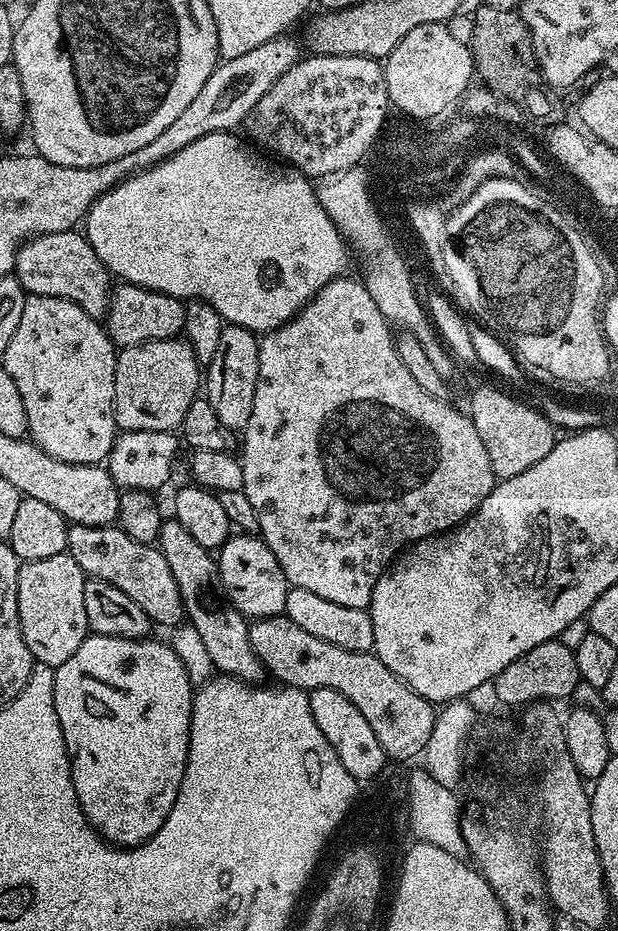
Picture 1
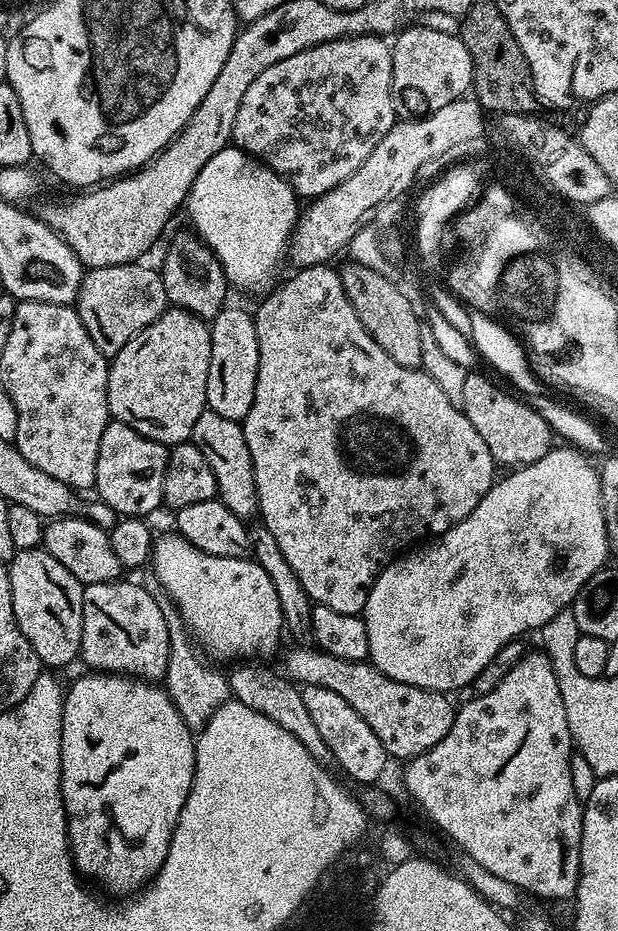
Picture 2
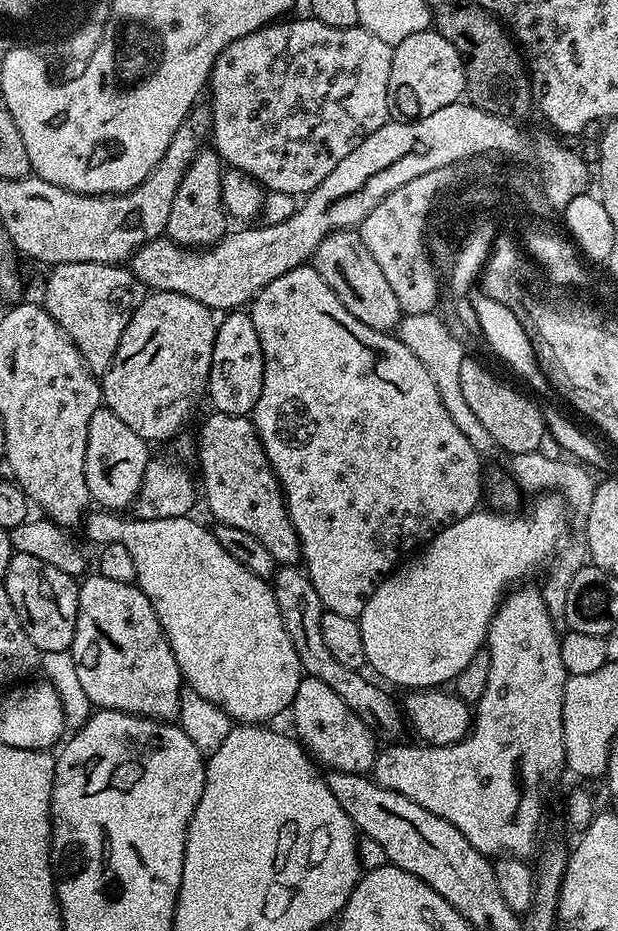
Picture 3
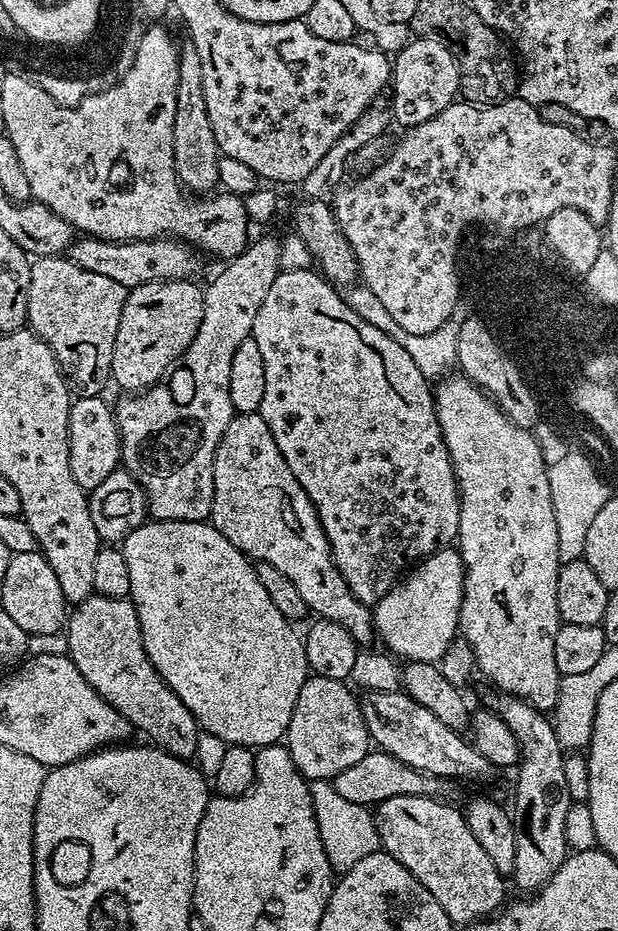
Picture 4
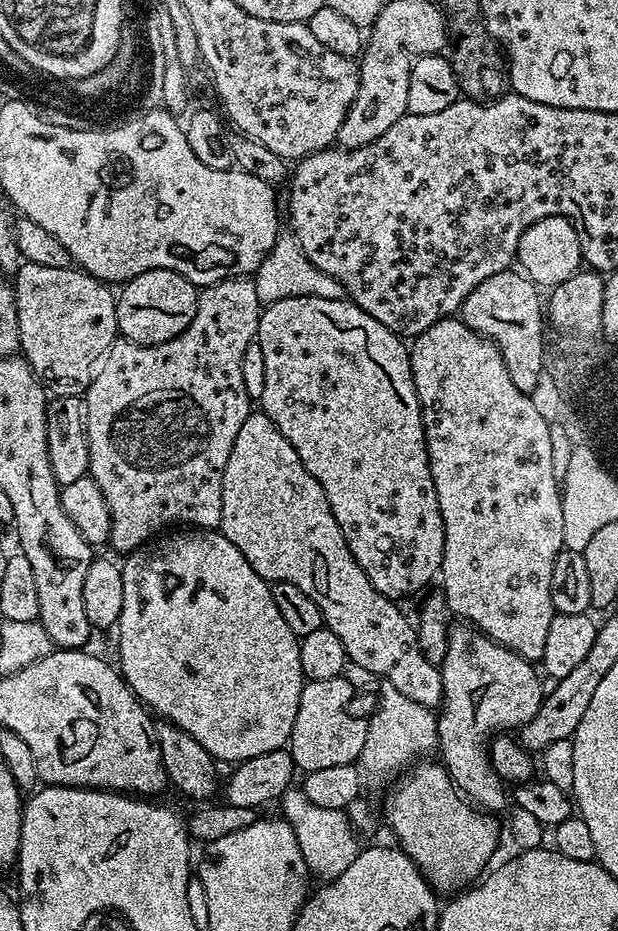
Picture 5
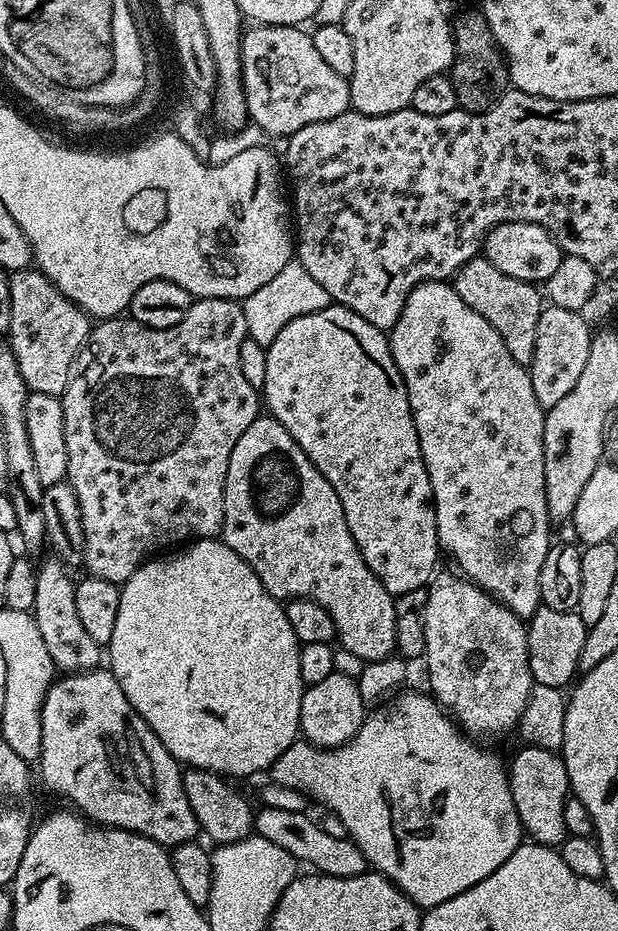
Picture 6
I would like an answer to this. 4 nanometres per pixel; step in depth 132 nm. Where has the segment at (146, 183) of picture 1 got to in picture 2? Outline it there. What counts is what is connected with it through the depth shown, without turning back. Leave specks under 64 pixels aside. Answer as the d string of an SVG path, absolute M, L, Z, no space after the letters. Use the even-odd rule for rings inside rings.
M229 146L214 154L196 175L194 186L186 201L186 213L192 219L195 235L199 236L215 256L220 259L222 270L233 289L253 292L263 297L281 283L280 267L286 264L286 249L298 219L298 197L293 188L274 170L270 170L241 148Z

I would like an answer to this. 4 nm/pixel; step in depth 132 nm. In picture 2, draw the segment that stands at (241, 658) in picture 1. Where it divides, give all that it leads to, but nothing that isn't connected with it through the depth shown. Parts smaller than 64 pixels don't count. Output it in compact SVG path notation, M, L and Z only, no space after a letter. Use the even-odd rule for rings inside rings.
M240 662L231 673L227 675L230 685L231 695L244 706L256 710L258 713L266 715L272 722L277 722L278 726L284 730L290 730L294 738L306 747L306 750L313 755L314 760L319 764L330 764L334 762L329 746L322 739L322 734L315 728L315 723L311 720L311 715L306 709L306 704L302 700L301 689L285 675L276 674L274 671L258 666L256 662Z

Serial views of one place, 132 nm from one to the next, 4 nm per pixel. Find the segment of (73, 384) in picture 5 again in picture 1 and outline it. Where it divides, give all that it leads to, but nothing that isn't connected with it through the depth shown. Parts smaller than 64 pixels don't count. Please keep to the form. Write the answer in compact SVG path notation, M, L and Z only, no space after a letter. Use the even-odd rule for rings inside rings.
M120 282L111 289L106 313L106 331L108 337L123 350L135 344L145 344L155 340L175 340L184 331L184 300L170 294L155 292L137 284Z

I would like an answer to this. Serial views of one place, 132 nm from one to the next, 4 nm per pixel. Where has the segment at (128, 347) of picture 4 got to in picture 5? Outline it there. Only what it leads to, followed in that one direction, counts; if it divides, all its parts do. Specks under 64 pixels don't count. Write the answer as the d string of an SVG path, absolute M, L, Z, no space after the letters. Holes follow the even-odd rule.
M146 270L142 274L138 274L133 280L125 280L116 296L116 330L123 339L133 340L135 344L161 344L170 338L174 338L178 334L182 334L182 330L186 330L186 326L190 326L190 322L196 313L196 297L198 295L197 285L192 284L186 278L182 278L182 274L178 274L174 270Z

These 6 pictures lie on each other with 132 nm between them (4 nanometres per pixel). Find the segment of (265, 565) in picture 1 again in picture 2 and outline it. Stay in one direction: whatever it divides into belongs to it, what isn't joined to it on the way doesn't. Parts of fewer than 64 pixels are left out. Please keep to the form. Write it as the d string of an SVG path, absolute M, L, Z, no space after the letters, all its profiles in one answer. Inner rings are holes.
M171 534L172 536L157 535L154 540L154 547L151 553L150 562L154 575L159 582L159 587L167 592L168 596L176 604L184 619L188 631L191 632L192 638L197 645L202 649L203 655L209 661L217 662L216 660L232 660L232 661L247 661L249 658L260 658L256 656L268 656L280 644L280 632L285 631L284 619L282 618L282 606L278 606L278 593L275 592L274 586L270 582L270 577L266 574L266 570L262 570L262 566L256 564L255 559L249 558L243 560L242 558L222 558L221 556L211 556L202 550L198 550L190 542L186 542L186 538L182 538L178 534Z

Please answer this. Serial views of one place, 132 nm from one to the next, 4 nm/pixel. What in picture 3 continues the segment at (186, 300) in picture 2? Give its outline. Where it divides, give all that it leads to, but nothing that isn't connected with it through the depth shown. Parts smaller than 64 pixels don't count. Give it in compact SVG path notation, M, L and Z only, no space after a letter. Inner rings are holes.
M205 147L190 163L178 194L170 209L170 219L166 222L167 239L181 244L183 248L211 248L229 231L230 217L224 210L223 182L226 168L215 147Z

